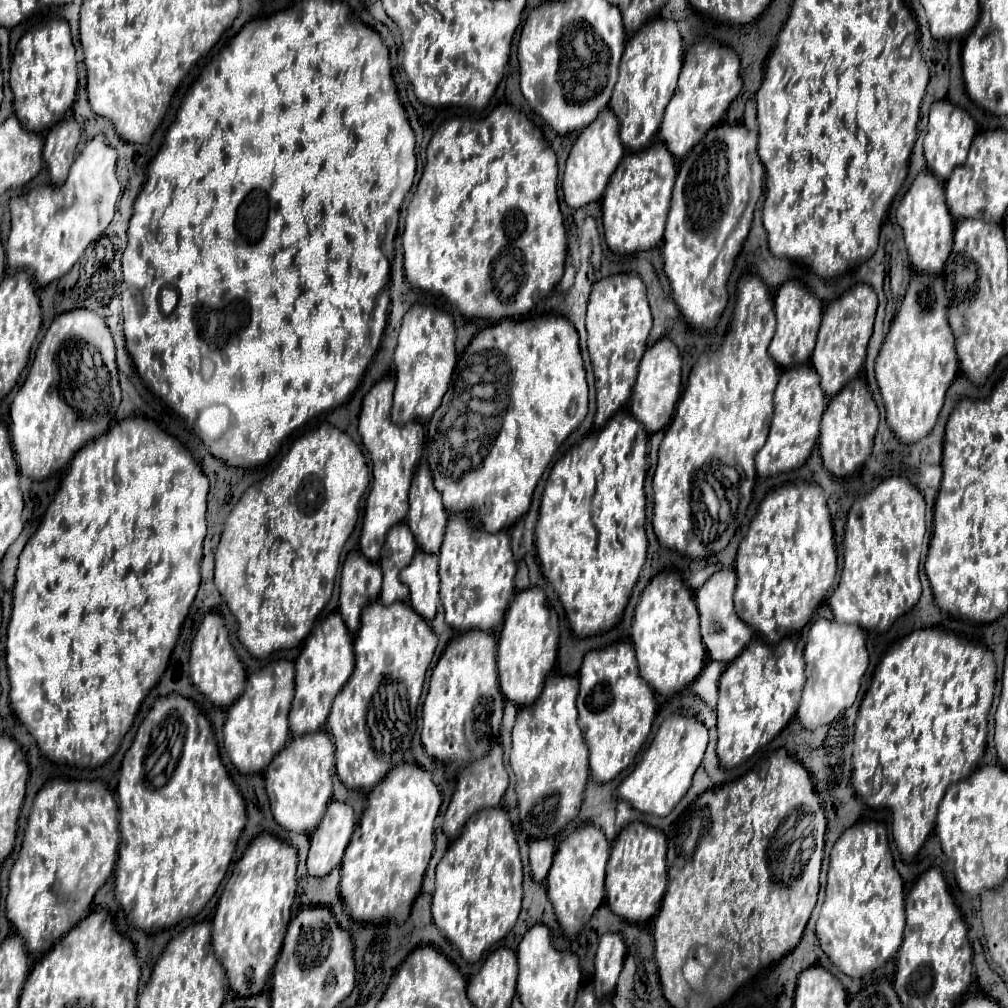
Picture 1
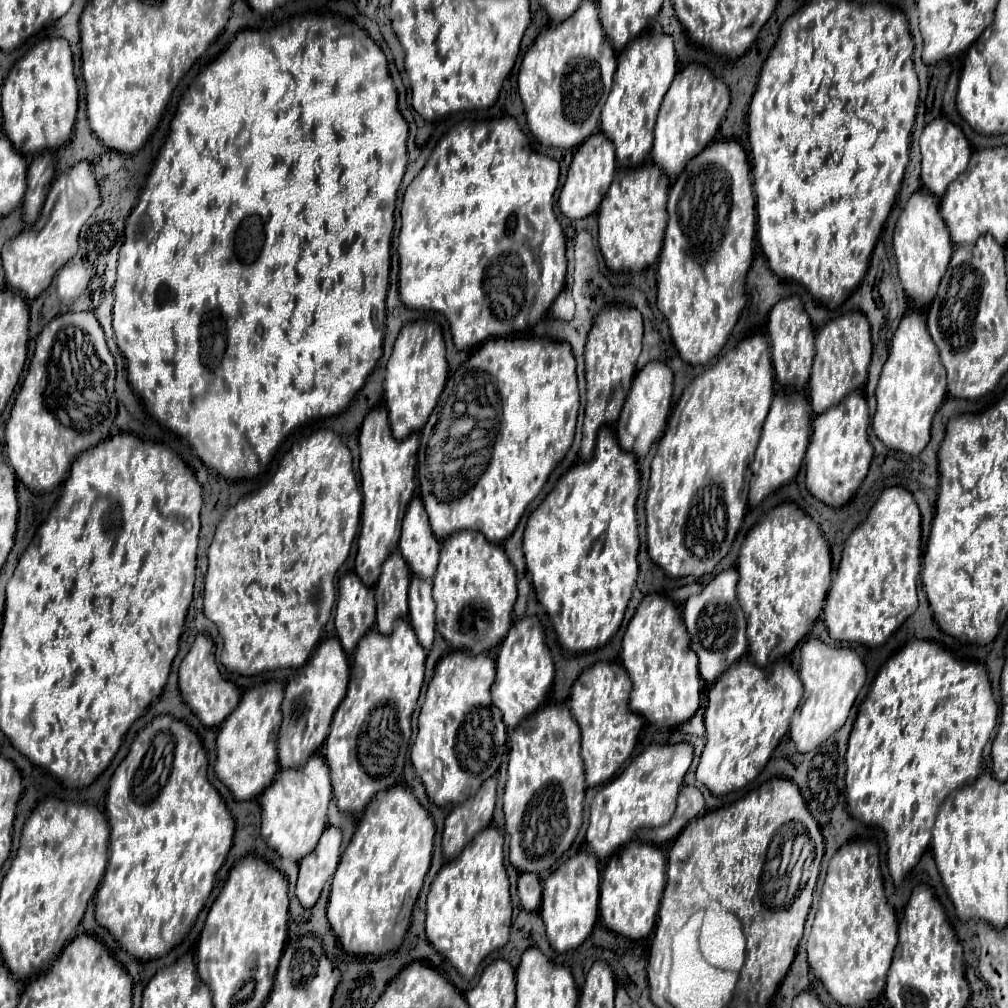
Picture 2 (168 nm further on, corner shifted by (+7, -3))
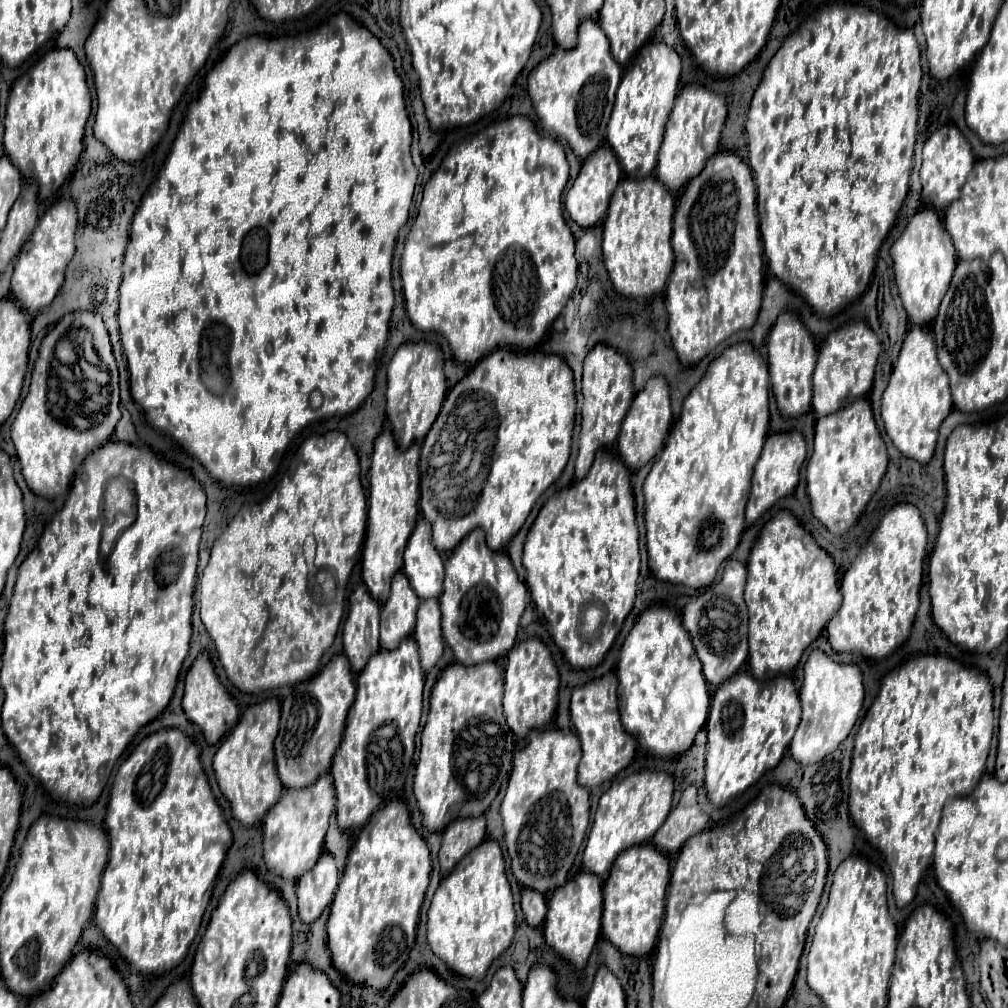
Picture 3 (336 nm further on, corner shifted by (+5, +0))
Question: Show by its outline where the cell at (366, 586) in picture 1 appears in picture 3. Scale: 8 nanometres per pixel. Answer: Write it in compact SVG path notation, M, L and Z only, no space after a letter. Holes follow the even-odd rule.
M358 586L350 596L350 610L342 634L344 652L356 674L368 664L368 658L380 650L378 618L380 604L372 600L364 586Z

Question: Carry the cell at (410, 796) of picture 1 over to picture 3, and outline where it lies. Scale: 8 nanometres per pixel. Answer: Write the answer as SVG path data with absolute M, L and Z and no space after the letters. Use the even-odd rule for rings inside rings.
M390 802L390 806L378 810L358 834L330 906L326 928L334 968L350 982L368 984L376 992L386 990L394 974L406 964L416 940L430 870L430 850L424 838L412 828L404 802Z

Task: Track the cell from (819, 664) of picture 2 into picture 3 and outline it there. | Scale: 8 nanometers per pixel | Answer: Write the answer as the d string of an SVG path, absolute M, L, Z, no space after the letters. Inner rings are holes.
M812 650L804 664L800 702L802 702L802 722L792 738L790 754L800 764L818 764L848 738L860 716L864 702L864 686L858 666L838 664L822 650Z

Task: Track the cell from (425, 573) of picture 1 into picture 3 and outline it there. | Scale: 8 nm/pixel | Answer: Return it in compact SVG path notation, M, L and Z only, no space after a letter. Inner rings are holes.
M424 600L418 608L418 622L414 640L420 652L420 666L424 672L436 666L444 652L444 638L440 630L440 608L438 600Z

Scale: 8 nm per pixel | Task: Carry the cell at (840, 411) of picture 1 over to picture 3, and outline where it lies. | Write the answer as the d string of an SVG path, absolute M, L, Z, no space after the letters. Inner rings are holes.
M858 398L850 406L818 418L814 448L806 466L806 488L812 514L830 534L840 536L848 532L880 488L886 470L888 452L876 428L868 398Z

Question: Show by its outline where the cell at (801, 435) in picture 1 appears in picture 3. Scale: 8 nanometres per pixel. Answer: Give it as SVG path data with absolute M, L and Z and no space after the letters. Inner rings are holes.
M788 432L788 434L770 434L766 438L762 456L756 464L754 478L752 478L752 492L746 504L746 524L754 524L774 502L778 502L784 496L790 496L798 486L798 472L806 458L806 442L800 432Z

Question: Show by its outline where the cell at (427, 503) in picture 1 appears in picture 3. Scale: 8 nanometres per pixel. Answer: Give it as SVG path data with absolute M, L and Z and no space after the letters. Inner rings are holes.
M420 518L404 552L404 574L420 600L440 598L444 560L430 542L430 524Z

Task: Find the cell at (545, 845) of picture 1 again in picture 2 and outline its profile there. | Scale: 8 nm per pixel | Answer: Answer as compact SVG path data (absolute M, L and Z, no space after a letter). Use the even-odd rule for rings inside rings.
M522 873L518 881L518 897L524 909L536 911L540 907L540 897L542 897L542 883L536 873Z

